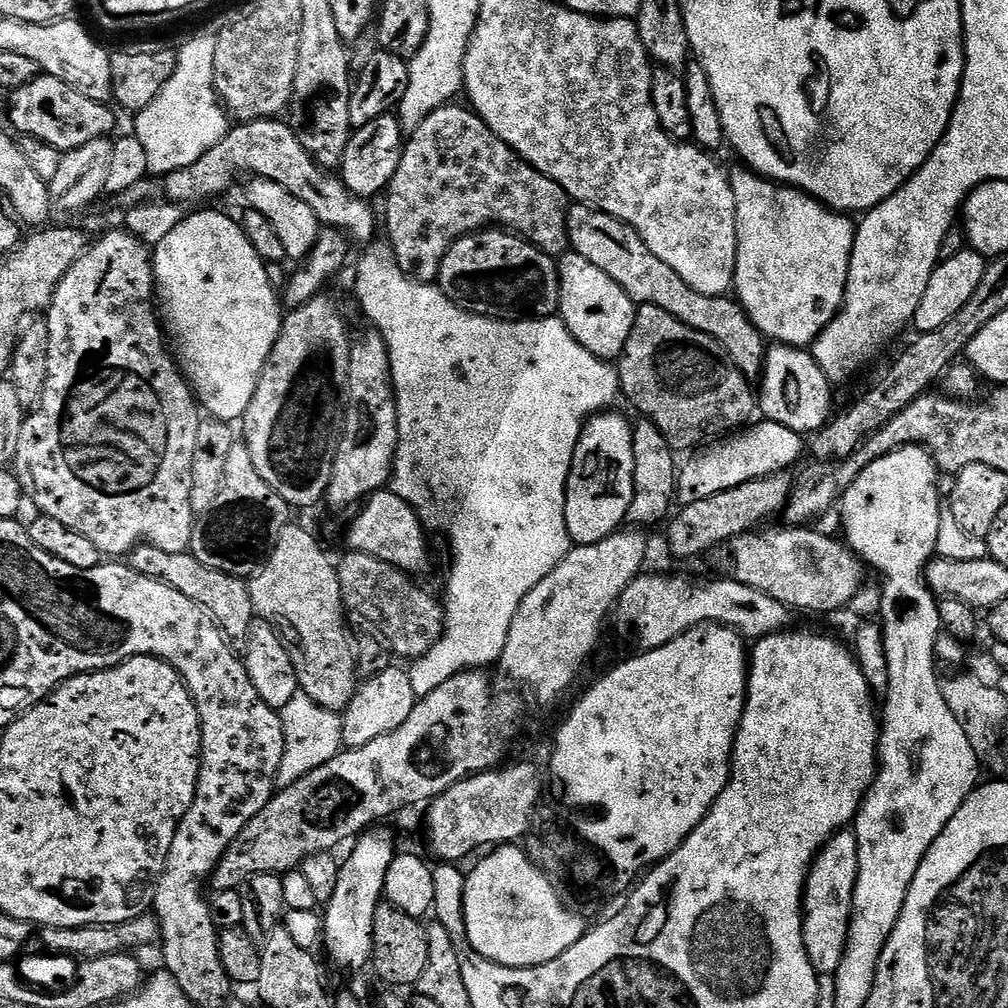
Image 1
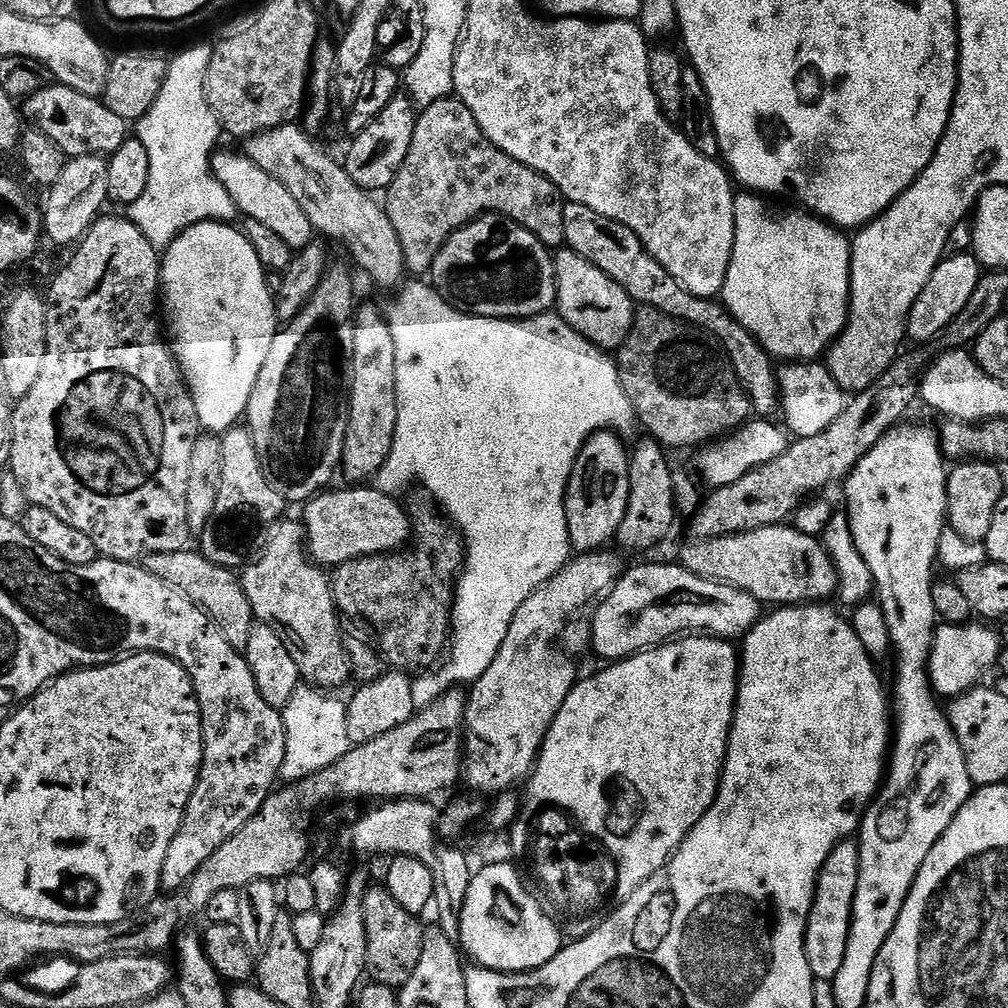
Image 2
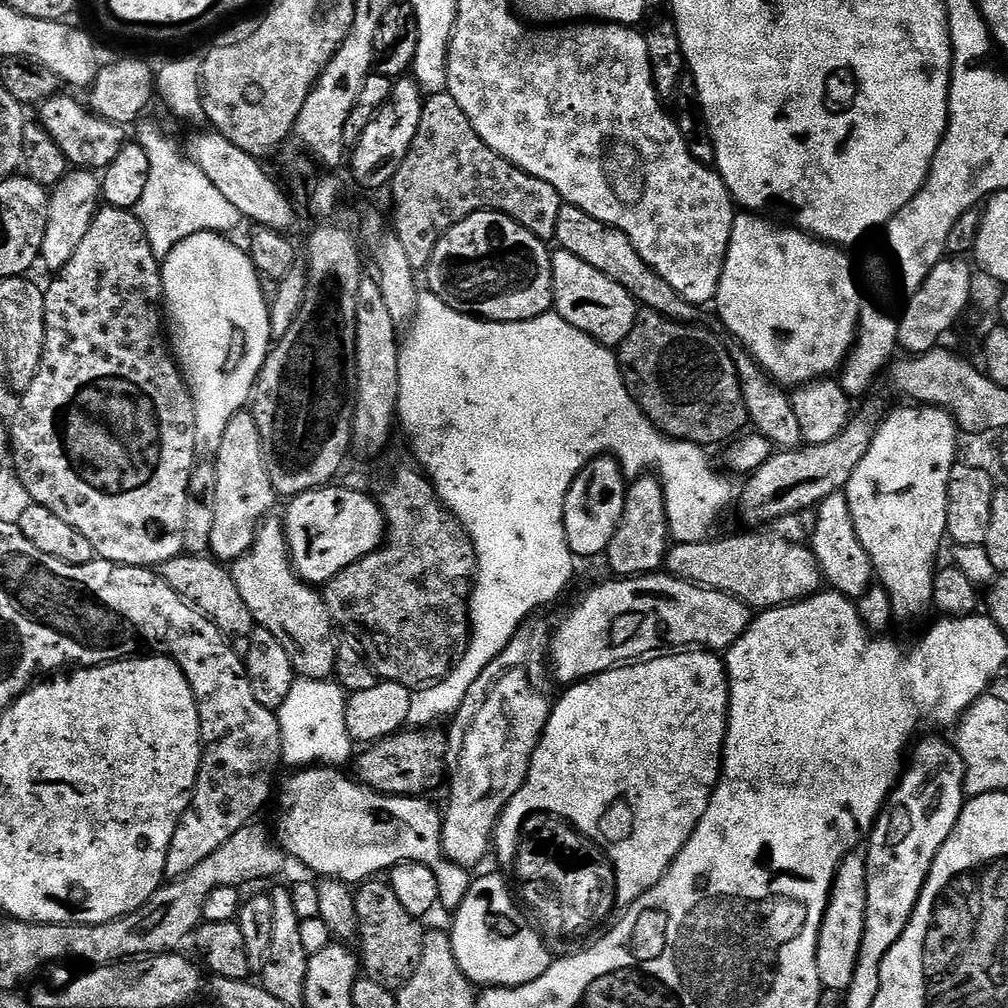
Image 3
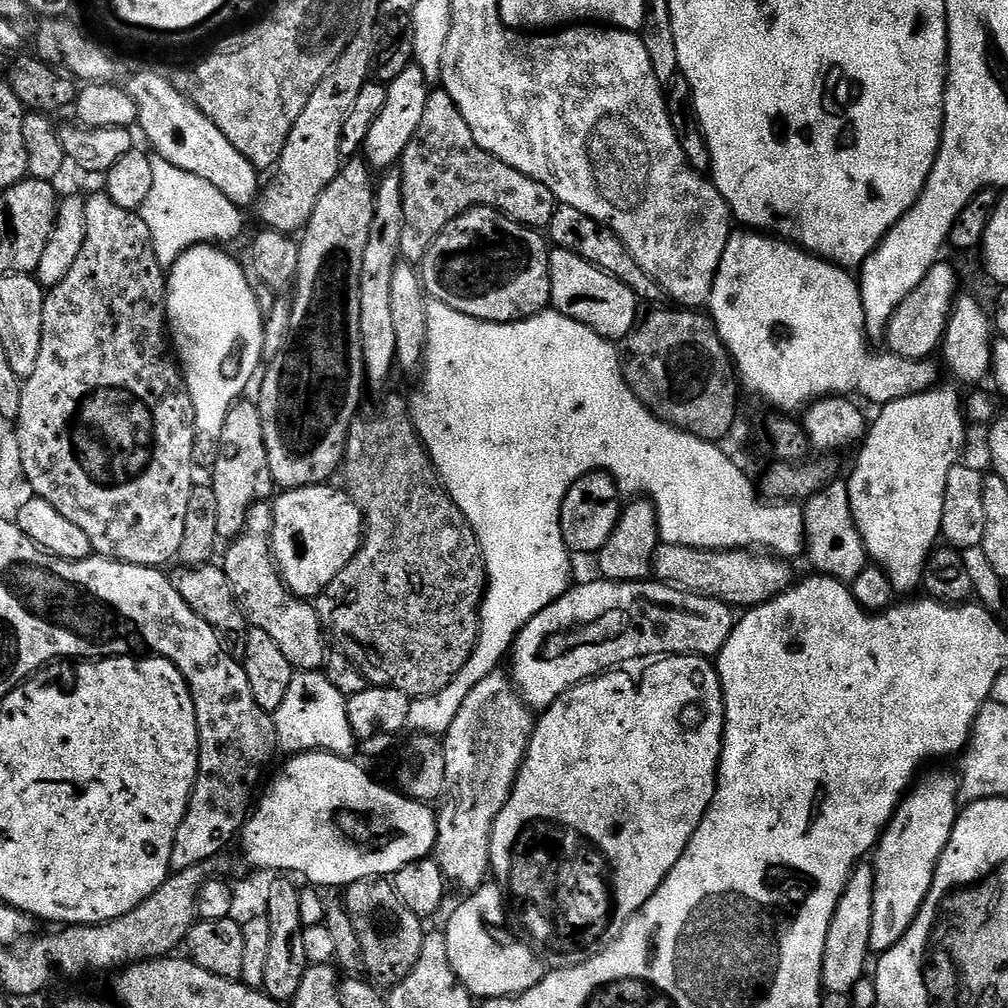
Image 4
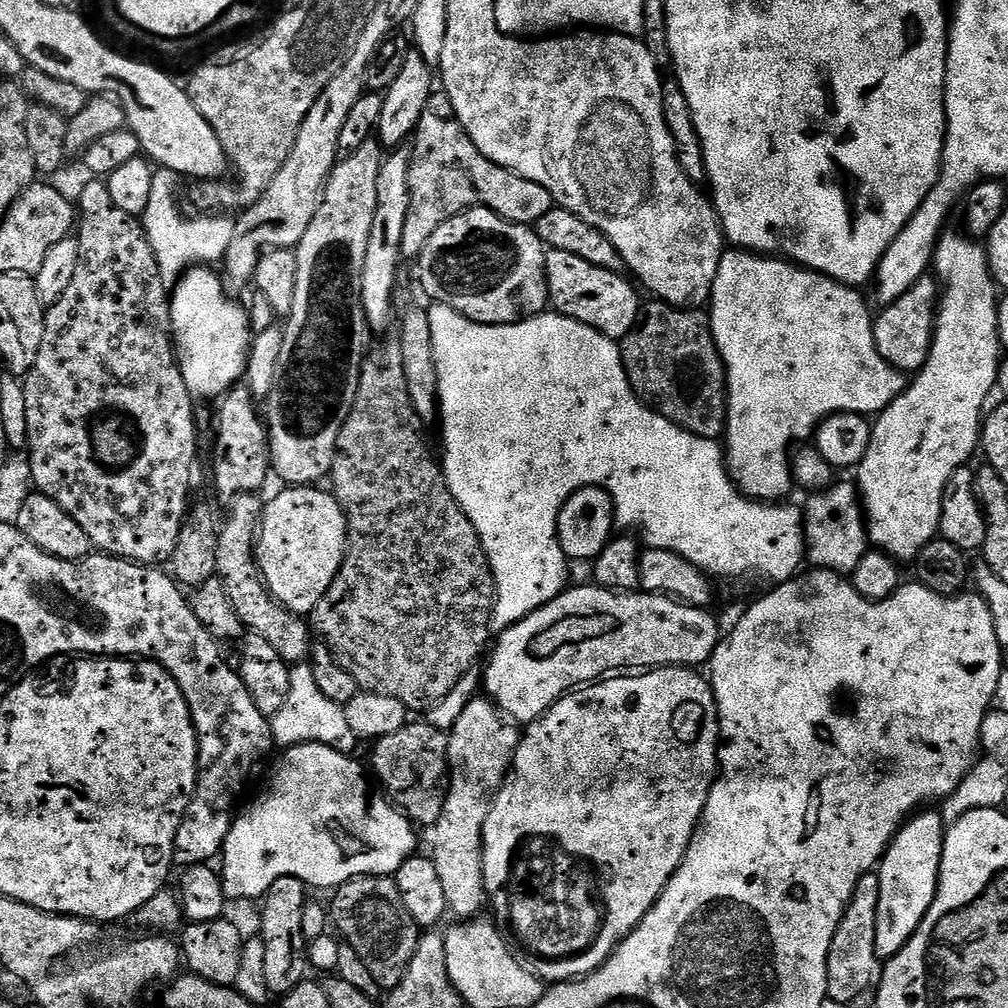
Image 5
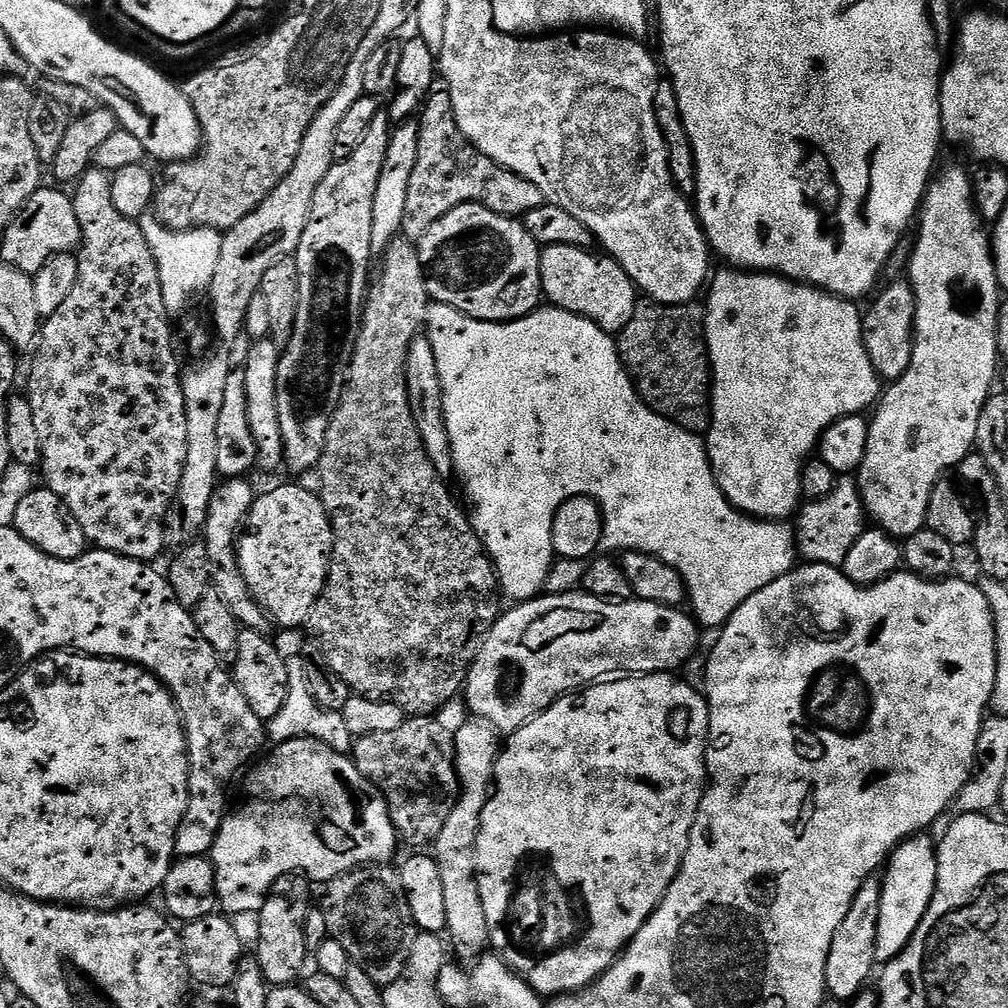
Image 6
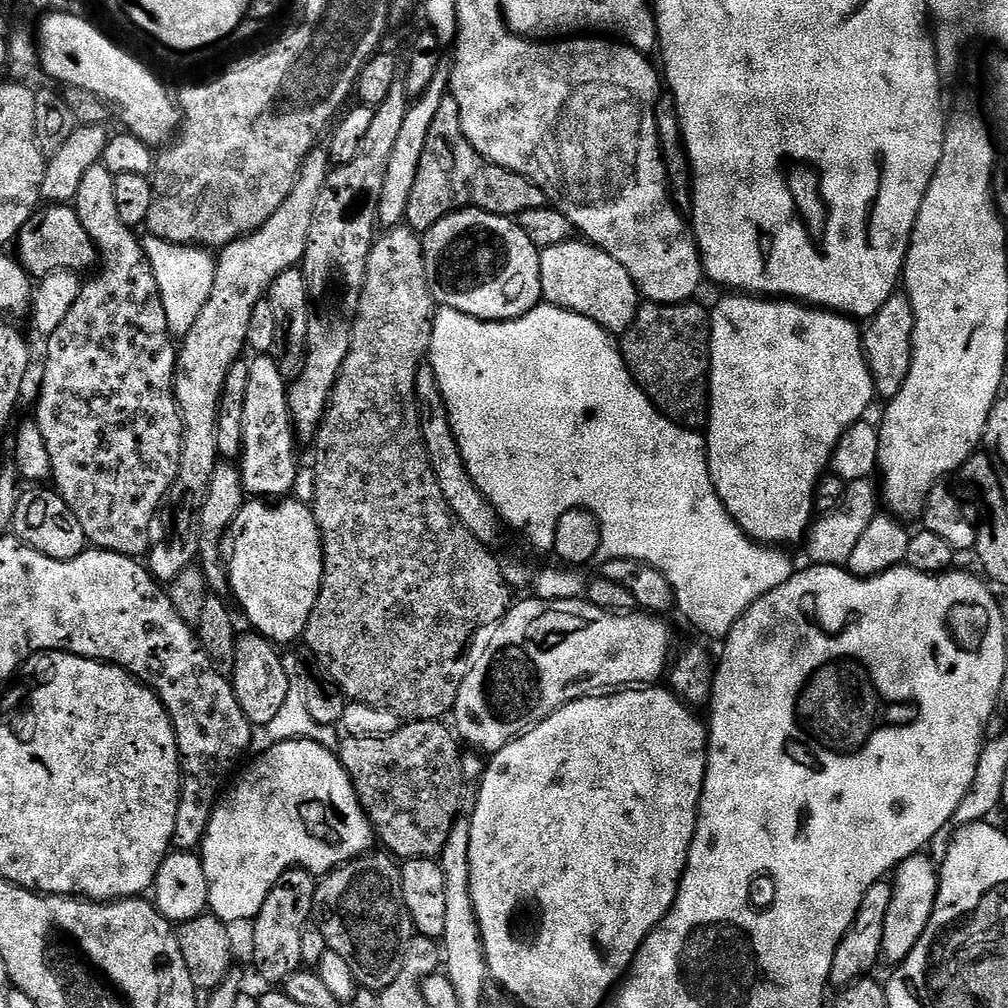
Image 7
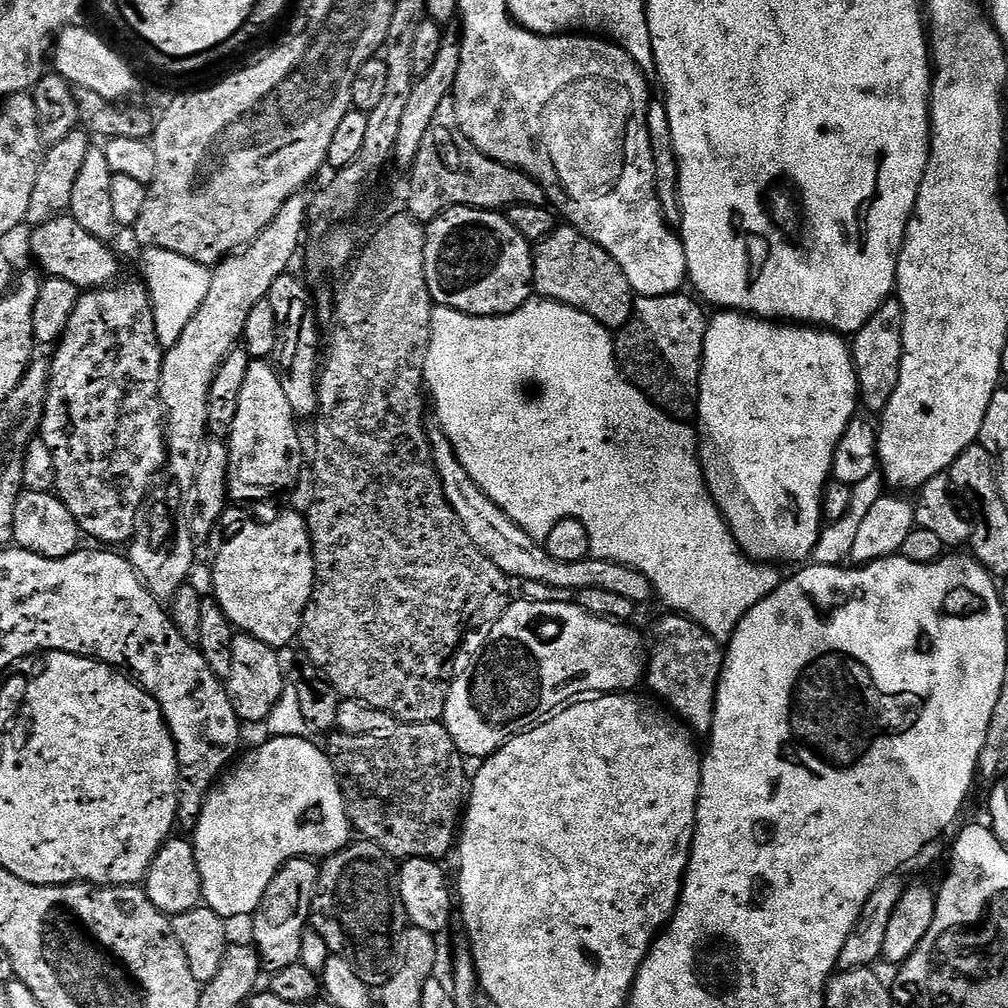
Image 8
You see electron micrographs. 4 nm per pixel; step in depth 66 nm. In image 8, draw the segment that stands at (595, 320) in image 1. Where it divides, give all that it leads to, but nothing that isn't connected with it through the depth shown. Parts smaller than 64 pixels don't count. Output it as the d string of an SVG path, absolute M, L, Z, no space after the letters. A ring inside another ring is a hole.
M571 226L557 227L535 249L534 288L541 297L569 304L609 330L619 330L632 313L634 293L618 262Z

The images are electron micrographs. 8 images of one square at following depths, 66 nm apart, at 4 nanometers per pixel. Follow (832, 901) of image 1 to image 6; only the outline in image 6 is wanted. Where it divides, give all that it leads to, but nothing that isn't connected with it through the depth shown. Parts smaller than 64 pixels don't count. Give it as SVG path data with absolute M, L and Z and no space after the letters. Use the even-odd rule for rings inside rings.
M879 879L867 880L858 890L854 902L850 906L850 914L842 918L842 926L838 926L838 934L834 934L834 942L830 942L830 954L826 958L826 982L824 987L831 999L851 1002L855 996L865 991L868 979L872 976L872 968L877 967L876 939L878 938L878 912L882 906L882 884Z

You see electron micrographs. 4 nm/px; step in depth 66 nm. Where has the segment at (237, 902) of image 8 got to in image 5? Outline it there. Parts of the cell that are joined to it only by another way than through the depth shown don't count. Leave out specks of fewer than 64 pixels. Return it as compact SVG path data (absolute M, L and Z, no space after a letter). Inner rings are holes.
M306 743L285 749L258 798L235 817L220 855L227 899L258 900L280 877L296 877L311 889L335 890L360 876L394 876L416 851L415 825L385 795L370 788L363 768L341 749Z

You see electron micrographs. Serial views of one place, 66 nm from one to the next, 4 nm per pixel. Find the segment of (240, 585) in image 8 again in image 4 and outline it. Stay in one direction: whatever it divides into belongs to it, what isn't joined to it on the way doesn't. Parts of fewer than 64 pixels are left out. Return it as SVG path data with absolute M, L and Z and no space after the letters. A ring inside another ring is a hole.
M331 483L311 484L305 488L289 488L281 491L275 497L276 504L271 505L272 510L272 559L280 572L280 578L288 591L301 598L315 598L324 591L334 578L338 578L340 571L354 558L360 549L366 516L361 505L356 504L347 491L339 487L331 488Z

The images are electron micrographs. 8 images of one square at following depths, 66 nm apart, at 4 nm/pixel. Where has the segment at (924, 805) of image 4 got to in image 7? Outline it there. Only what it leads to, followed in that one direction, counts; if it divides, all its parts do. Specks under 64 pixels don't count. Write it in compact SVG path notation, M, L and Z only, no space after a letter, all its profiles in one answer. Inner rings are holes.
M917 854L903 860L895 869L895 876L890 910L886 910L886 926L882 930L882 950L880 951L883 963L892 964L891 966L899 966L910 954L910 950L918 946L918 938L922 938L926 930L940 889L937 865L932 863L932 857L927 854Z

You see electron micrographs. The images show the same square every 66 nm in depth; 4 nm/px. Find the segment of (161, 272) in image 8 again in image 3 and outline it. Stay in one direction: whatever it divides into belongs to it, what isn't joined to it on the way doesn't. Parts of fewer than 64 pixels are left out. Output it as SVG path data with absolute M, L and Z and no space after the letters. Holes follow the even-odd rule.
M152 124L139 125L138 143L146 150L146 158L150 158L150 182L146 182L146 191L136 203L136 216L146 230L146 238L150 242L150 250L158 258L163 258L186 238L203 232L219 232L232 234L242 217L234 206L225 198L218 186L198 170L198 166L187 155L180 153L174 141L168 140L164 132L159 132Z

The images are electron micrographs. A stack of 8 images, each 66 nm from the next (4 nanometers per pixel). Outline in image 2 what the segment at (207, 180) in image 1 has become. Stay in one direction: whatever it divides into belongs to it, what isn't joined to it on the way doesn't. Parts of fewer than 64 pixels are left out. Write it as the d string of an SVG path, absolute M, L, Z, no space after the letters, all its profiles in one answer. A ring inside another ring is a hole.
M293 122L247 137L243 141L242 152L262 166L270 178L278 178L278 182L290 190L291 196L306 213L306 218L310 218L313 233L320 235L321 232L344 244L353 262L374 283L395 289L406 276L404 255L402 244L394 234L394 226L390 226L390 218L385 214L381 201L358 187L343 163L337 157L335 160L327 156L311 139L315 140L299 123Z

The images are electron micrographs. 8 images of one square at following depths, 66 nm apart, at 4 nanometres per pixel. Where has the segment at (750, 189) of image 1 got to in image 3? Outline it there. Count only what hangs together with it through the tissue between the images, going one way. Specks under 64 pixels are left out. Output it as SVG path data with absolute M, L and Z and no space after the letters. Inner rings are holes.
M747 210L741 211L734 218L714 309L739 347L752 355L777 385L799 386L831 377L852 351L862 303L861 297L858 298L856 294L852 264L844 253L847 251L809 236L799 228L779 228L764 218Z

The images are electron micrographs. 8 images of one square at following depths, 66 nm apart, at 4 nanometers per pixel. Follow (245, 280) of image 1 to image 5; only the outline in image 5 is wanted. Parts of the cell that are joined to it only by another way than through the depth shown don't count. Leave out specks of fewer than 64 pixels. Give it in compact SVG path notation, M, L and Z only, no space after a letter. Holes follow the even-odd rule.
M193 266L181 275L170 292L170 318L172 319L172 339L176 363L180 365L180 373L193 397L208 400L211 396L223 397L230 388L243 381L248 366L248 353L252 347L254 333L248 327L248 314L231 300L229 289L219 275L212 273L208 266Z

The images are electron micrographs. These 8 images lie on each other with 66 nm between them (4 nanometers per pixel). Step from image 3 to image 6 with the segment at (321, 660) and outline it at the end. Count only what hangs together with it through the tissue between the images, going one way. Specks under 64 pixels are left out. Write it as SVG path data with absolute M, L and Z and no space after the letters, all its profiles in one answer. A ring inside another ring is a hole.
M228 478L217 487L214 498L208 507L208 517L204 523L202 542L206 552L210 554L210 574L212 575L212 588L226 602L230 614L239 622L241 629L249 632L269 631L270 617L259 602L252 597L252 591L246 584L240 569L240 554L238 551L238 537L245 527L248 512L258 495L257 489L252 489L251 479Z

